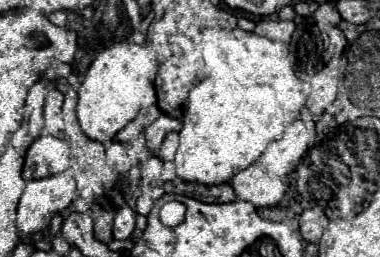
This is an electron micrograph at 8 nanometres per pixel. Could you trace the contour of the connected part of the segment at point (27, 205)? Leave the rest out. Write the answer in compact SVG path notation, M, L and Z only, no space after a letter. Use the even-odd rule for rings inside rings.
M62 172L26 182L26 190L18 204L18 228L34 232L50 224L54 212L62 212L72 204L74 180Z

